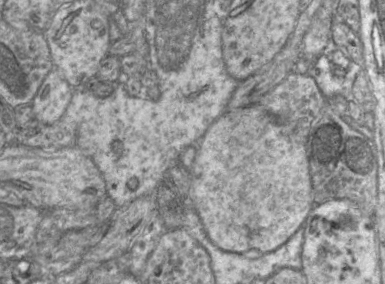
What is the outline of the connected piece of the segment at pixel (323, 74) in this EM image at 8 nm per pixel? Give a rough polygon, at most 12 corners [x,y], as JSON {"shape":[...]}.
{"shape":[[351,61],[344,77],[309,69],[323,96],[350,97],[362,64]]}

